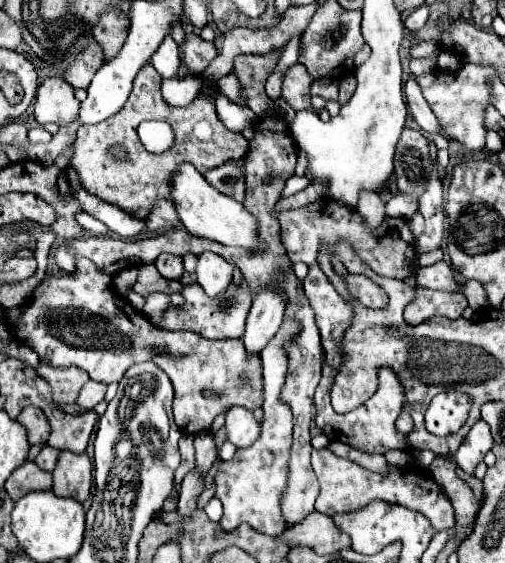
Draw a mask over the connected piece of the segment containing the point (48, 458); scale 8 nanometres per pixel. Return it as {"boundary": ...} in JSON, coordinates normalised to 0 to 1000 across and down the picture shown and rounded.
{"boundary":[[[89,790],[89,794],[81,798],[81,805],[73,808],[69,822],[73,822],[81,833],[89,833],[89,837],[105,837],[105,829],[109,829],[109,822],[113,822],[113,812],[117,812],[117,801],[113,801],[109,794]]]}

